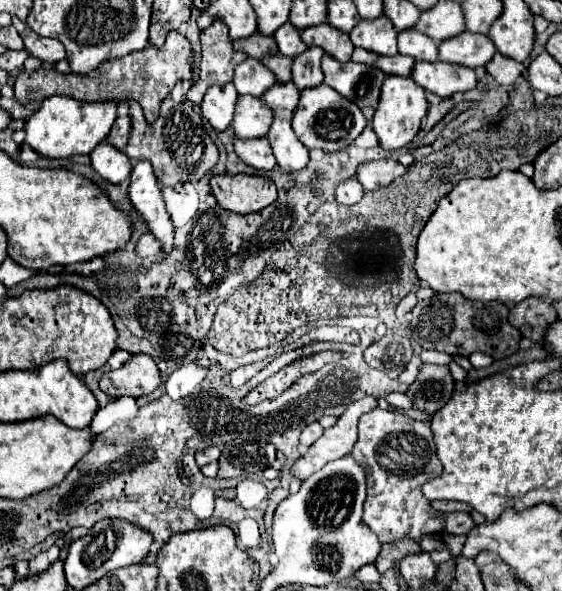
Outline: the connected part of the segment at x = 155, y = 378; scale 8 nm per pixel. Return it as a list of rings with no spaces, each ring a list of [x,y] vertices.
[[[147,353],[133,355],[123,367],[103,373],[103,377],[99,379],[101,391],[113,397],[149,395],[159,387],[159,383],[161,373]]]

